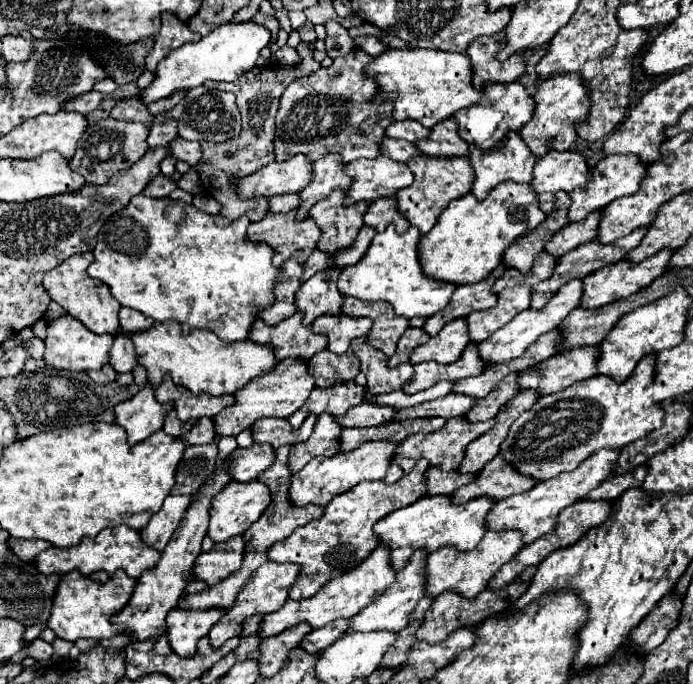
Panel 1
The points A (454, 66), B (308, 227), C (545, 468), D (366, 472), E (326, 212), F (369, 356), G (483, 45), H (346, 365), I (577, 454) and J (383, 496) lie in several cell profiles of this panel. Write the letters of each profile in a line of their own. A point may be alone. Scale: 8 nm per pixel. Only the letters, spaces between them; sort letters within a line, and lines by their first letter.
A
B
C I
D
E
F
G
H
J

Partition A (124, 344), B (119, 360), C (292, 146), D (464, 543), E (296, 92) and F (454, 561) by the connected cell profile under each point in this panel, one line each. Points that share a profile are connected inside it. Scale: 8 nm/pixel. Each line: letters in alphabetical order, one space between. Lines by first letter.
A B
C E
D
F

